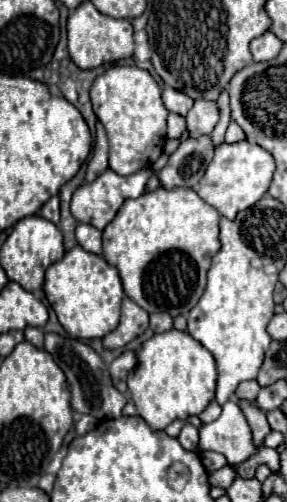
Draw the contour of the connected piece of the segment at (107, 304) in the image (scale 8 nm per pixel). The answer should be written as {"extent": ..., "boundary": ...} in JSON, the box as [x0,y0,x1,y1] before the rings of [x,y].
{"extent":[44,246,124,338],"boundary":[[[74,246],[70,252],[64,254],[60,262],[54,262],[46,270],[44,292],[58,316],[58,322],[64,326],[70,338],[104,338],[118,326],[120,304],[124,298],[118,270],[106,264],[104,258],[90,254],[80,246]]]}

